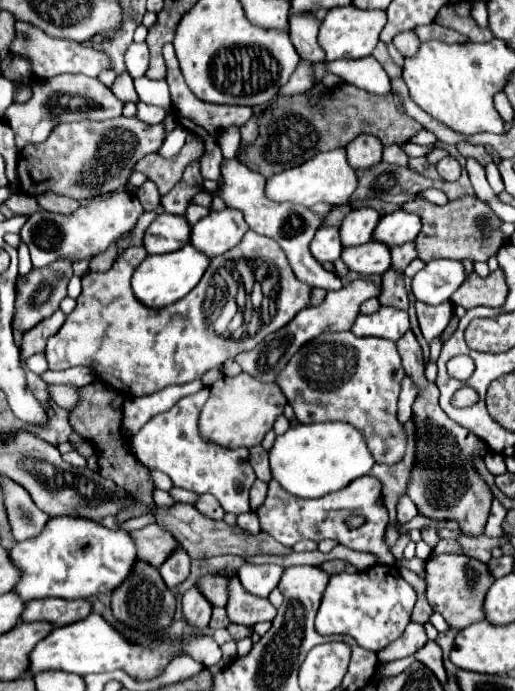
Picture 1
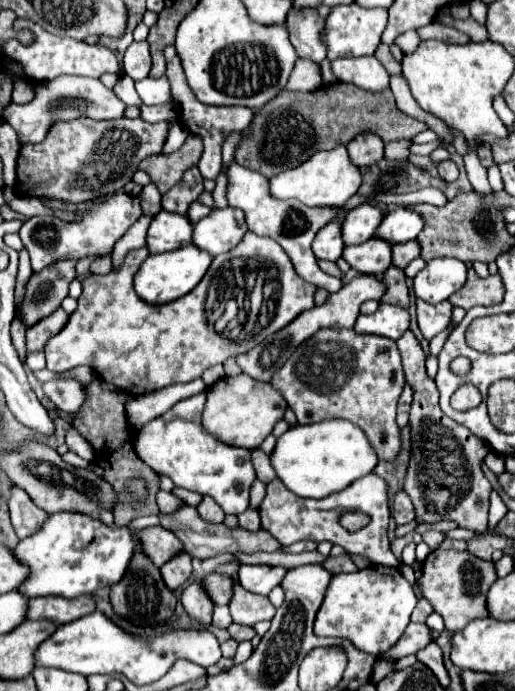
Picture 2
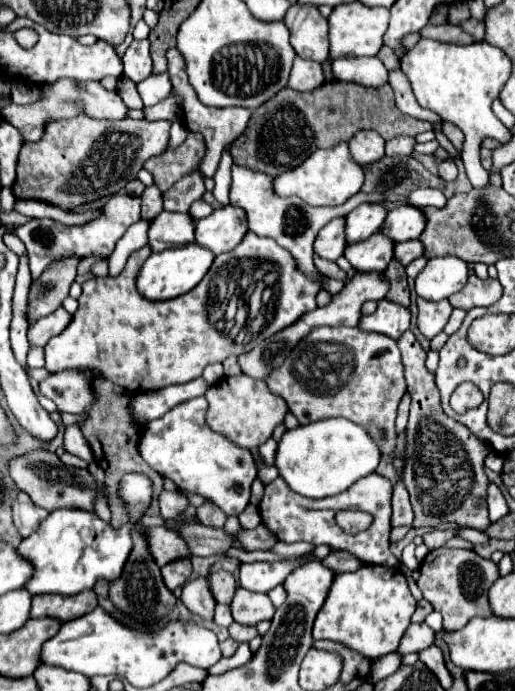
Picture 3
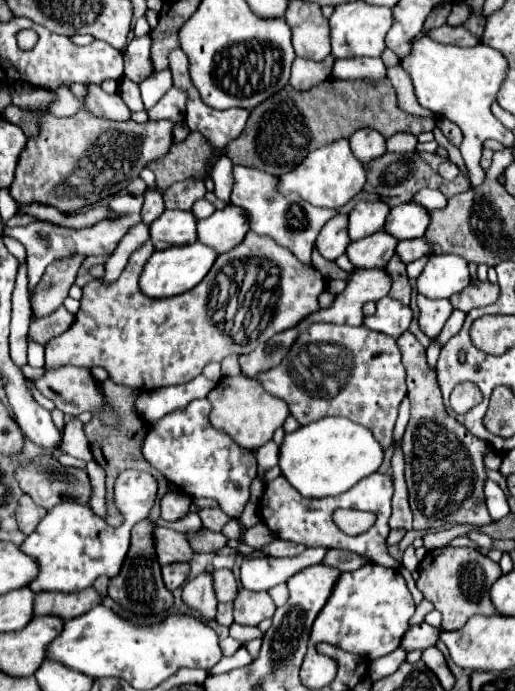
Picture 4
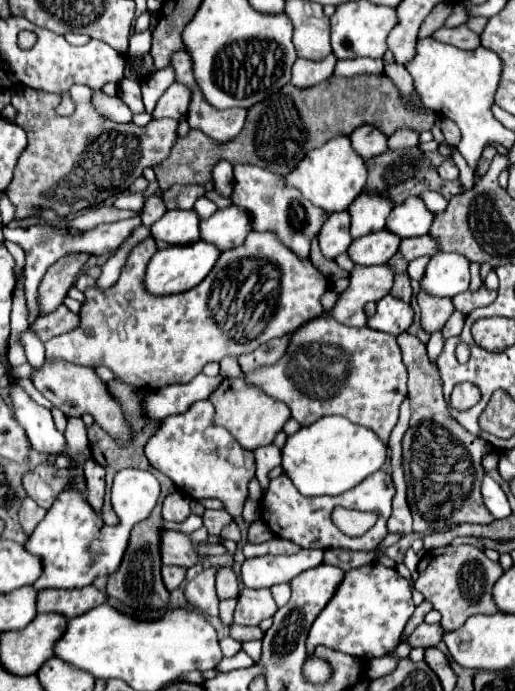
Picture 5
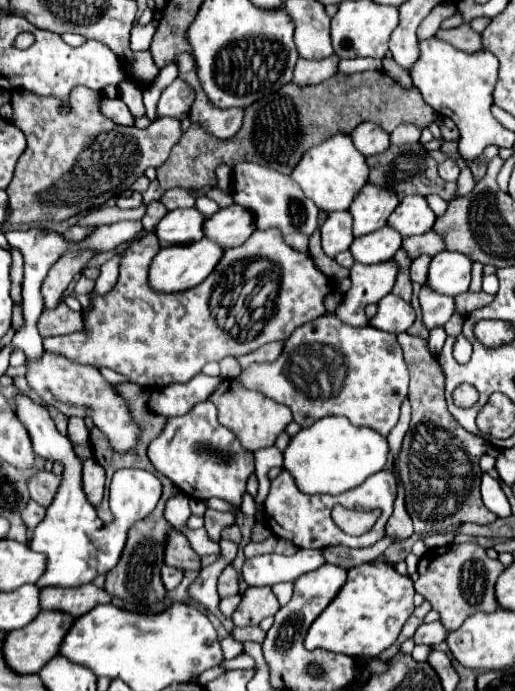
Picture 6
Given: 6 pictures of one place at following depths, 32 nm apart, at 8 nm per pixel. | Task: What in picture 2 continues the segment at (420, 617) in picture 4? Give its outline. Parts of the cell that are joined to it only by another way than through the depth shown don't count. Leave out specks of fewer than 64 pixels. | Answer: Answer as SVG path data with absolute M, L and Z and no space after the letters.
M424 596L418 598L418 604L412 612L412 622L426 622L426 618L432 614L432 606L428 604L428 600Z

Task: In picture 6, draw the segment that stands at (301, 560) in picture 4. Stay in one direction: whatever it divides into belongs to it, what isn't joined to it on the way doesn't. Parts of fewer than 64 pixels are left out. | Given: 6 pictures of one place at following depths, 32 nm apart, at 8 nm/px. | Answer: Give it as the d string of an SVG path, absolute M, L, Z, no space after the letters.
M300 549L292 556L264 554L244 562L242 578L248 586L274 586L278 582L292 582L322 564L324 556L319 549Z

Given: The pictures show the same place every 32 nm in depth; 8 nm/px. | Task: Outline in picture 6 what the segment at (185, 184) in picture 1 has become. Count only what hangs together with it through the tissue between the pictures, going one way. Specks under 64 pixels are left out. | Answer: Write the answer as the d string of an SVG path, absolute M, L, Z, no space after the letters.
M172 188L166 190L160 198L160 202L168 208L168 210L176 210L176 208L192 208L196 202L196 190L186 190L186 188Z

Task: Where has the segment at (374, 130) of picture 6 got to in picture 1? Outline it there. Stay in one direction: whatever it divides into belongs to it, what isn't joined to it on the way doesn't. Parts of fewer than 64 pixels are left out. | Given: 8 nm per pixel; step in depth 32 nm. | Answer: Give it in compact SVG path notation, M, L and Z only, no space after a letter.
M358 136L356 140L352 140L348 146L346 146L346 158L348 158L348 164L354 168L354 170L366 170L366 168L372 168L376 166L380 160L382 160L382 144L380 140L376 140L376 136Z

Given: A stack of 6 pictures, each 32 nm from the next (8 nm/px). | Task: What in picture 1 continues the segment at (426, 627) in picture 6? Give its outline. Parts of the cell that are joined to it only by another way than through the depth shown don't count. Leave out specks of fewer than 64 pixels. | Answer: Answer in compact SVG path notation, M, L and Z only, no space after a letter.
M410 622L404 630L404 634L390 642L386 648L378 650L378 660L380 662L390 662L390 660L398 660L398 658L406 658L406 656L412 656L418 648L422 648L426 644L426 632L424 632L424 626L422 624L416 624L416 622Z

